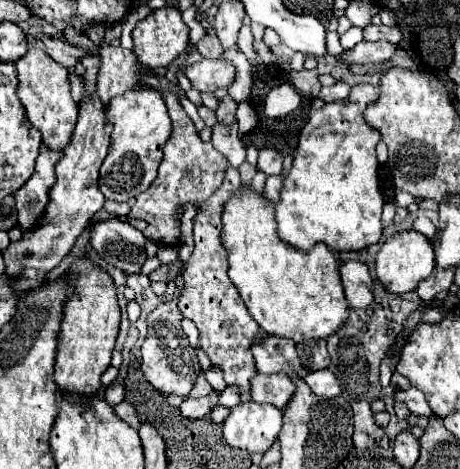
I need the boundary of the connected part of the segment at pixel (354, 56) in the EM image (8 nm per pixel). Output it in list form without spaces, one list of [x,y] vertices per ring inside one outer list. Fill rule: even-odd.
[[[362,41],[352,51],[342,53],[340,61],[346,65],[352,65],[352,63],[384,63],[384,61],[390,61],[394,57],[396,49],[398,47],[392,45],[390,41],[376,41],[376,43]]]

